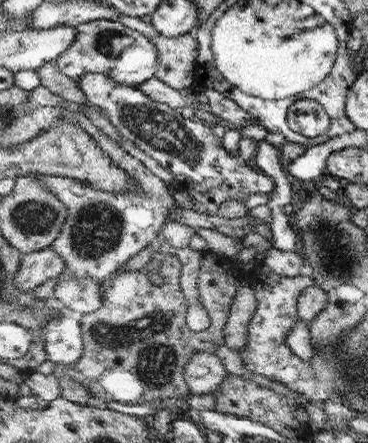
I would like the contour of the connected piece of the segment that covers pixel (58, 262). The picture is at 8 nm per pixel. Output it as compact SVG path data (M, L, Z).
M53 247L26 254L24 264L17 275L17 286L23 291L34 291L45 281L56 278L67 269L67 262Z

